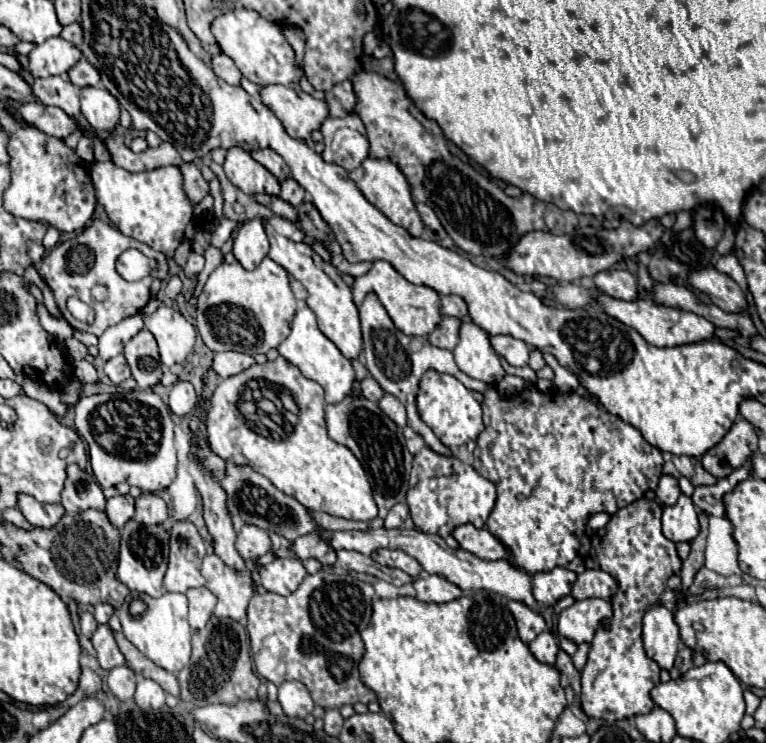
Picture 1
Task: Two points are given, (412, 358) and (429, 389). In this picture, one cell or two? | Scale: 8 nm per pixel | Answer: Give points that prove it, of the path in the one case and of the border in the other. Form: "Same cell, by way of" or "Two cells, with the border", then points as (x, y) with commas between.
Two cells, with the border (450, 448), (440, 442), (434, 431), (418, 414), (417, 395), (421, 377), (429, 369), (434, 369), (438, 372), (455, 376), (468, 390), (472, 391)

